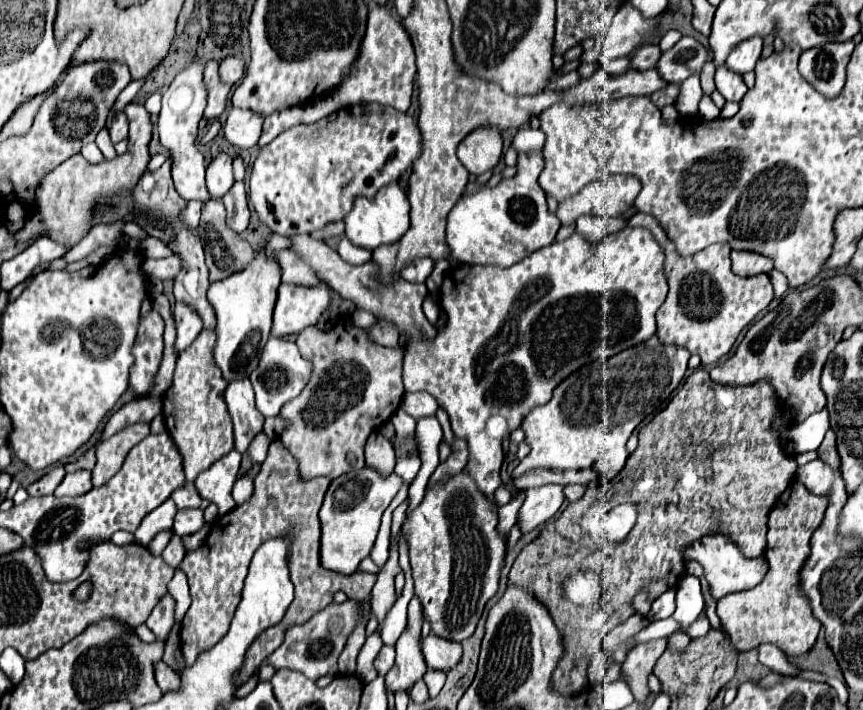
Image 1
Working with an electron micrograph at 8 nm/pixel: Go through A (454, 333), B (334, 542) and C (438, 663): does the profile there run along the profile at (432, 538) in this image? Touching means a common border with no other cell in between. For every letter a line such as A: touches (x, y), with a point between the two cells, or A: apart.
A: touches (476, 485)
B: apart
C: touches (444, 637)

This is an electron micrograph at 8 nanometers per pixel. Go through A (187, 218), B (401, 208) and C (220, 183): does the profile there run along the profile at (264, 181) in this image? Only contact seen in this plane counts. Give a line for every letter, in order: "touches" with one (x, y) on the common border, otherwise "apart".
A: apart
B: touches (369, 197)
C: apart

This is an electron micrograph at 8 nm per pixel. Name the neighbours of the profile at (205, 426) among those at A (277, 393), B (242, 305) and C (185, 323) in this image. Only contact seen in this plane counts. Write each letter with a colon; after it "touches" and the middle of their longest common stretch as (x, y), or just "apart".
A: apart
B: touches (213, 359)
C: touches (191, 342)

